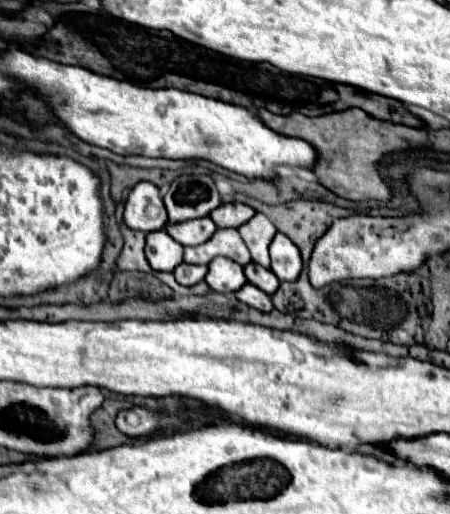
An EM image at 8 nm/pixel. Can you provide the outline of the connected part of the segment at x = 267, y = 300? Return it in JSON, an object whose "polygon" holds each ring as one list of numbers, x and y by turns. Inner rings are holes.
{"polygon":[[244,284,238,292,236,292,236,298,252,308,258,308,262,312,270,312,274,306,272,306,272,298,262,292,260,288,256,288,254,284]]}

